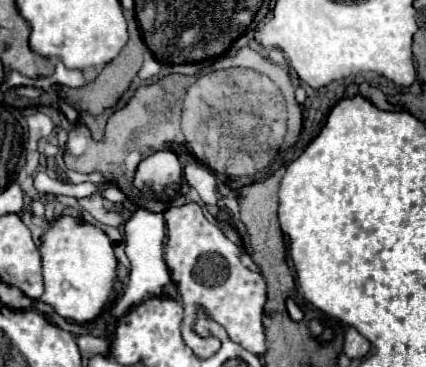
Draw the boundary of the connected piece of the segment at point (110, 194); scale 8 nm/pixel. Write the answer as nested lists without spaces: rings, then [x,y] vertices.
[[[108,185],[108,187],[104,187],[104,195],[102,195],[106,201],[110,201],[110,203],[122,203],[124,199],[126,199],[126,195],[118,189],[118,187],[114,187],[114,185]]]

